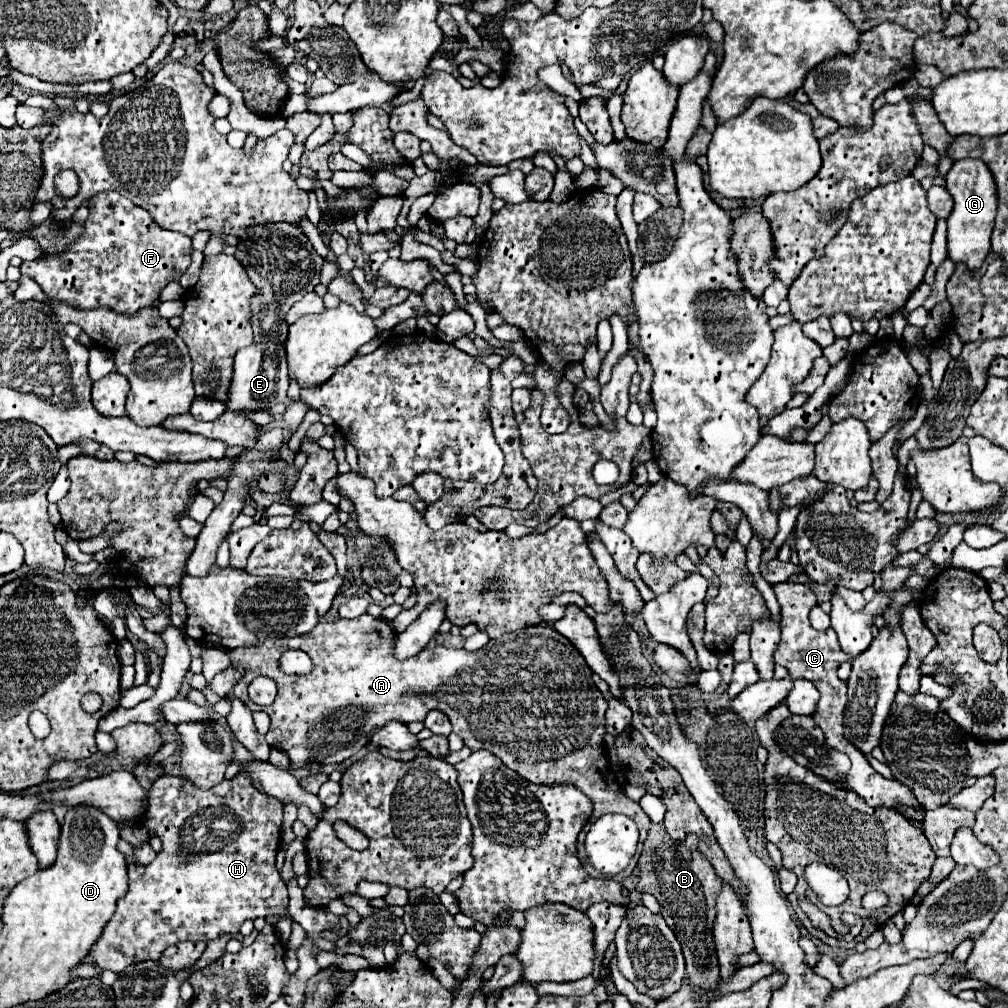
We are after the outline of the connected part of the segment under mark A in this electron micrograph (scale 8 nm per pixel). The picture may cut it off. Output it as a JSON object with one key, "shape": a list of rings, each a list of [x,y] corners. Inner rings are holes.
{"shape":[[[362,614],[360,618],[346,620],[340,618],[336,622],[318,624],[308,634],[284,638],[284,640],[266,640],[254,646],[242,646],[232,650],[232,662],[242,664],[246,668],[246,676],[238,682],[230,692],[228,700],[238,698],[250,710],[264,710],[270,716],[270,746],[280,748],[288,754],[292,768],[304,768],[312,762],[316,764],[338,764],[352,758],[360,748],[364,748],[372,734],[384,724],[396,720],[402,724],[410,724],[414,720],[424,720],[430,710],[440,710],[448,716],[454,726],[454,732],[464,740],[464,744],[474,750],[488,750],[498,756],[508,768],[534,784],[574,784],[586,796],[590,796],[594,804],[594,814],[590,816],[588,826],[581,831],[577,840],[578,857],[582,860],[585,870],[593,878],[604,878],[604,875],[593,868],[587,861],[584,847],[585,834],[588,828],[604,814],[624,814],[632,818],[638,826],[640,840],[636,853],[628,864],[629,876],[638,864],[646,832],[650,826],[650,818],[638,806],[638,802],[628,800],[620,782],[614,780],[608,770],[608,754],[604,750],[604,712],[608,708],[608,700],[592,682],[592,670],[588,668],[582,654],[550,624],[538,624],[534,628],[524,628],[518,632],[510,632],[508,638],[492,640],[492,662],[482,664],[484,652],[468,652],[454,650],[444,646],[424,648],[420,654],[400,662],[392,656],[392,646],[396,642],[396,634],[388,622],[382,618],[374,618],[370,614]],[[286,650],[304,650],[312,658],[314,670],[308,676],[308,686],[292,686],[292,676],[284,674],[278,666],[280,656]],[[268,676],[278,686],[278,696],[270,706],[258,706],[248,698],[248,686],[254,678]],[[380,706],[388,706],[388,714],[378,714]]]}

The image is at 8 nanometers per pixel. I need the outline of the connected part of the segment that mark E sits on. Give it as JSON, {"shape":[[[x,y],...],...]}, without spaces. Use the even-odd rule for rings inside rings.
{"shape":[[[266,224],[262,228],[250,228],[248,236],[236,246],[236,258],[246,266],[246,272],[260,294],[252,298],[254,344],[236,352],[226,408],[232,412],[270,410],[278,402],[288,400],[288,366],[284,352],[288,324],[284,324],[284,316],[306,292],[312,292],[320,284],[320,268],[324,260],[296,224]]]}

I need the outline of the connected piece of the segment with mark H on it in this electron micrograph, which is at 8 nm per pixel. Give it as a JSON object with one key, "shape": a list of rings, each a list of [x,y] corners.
{"shape":[[[238,774],[234,780],[224,780],[210,790],[200,790],[182,776],[160,776],[150,788],[144,826],[160,836],[164,848],[154,862],[138,864],[133,857],[134,848],[125,840],[119,840],[118,849],[125,856],[130,876],[130,890],[118,900],[116,912],[106,924],[102,940],[90,950],[88,960],[96,962],[100,970],[120,974],[130,964],[146,960],[158,962],[162,952],[172,944],[184,940],[210,942],[222,934],[236,936],[244,920],[268,916],[282,918],[288,914],[288,890],[274,864],[280,846],[282,804],[256,790],[246,776]]]}

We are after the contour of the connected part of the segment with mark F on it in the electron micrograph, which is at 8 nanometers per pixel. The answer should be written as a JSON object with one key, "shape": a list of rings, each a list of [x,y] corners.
{"shape":[[[100,192],[90,198],[88,208],[90,216],[84,224],[84,234],[74,244],[70,244],[66,252],[62,252],[60,256],[44,256],[32,262],[22,262],[20,266],[22,276],[38,282],[52,300],[66,302],[68,306],[80,306],[82,310],[108,306],[116,312],[130,314],[138,308],[150,306],[160,296],[162,288],[172,280],[180,280],[180,276],[190,266],[192,240],[180,232],[158,228],[154,220],[150,220],[148,212],[134,206],[126,196],[118,192]]]}

